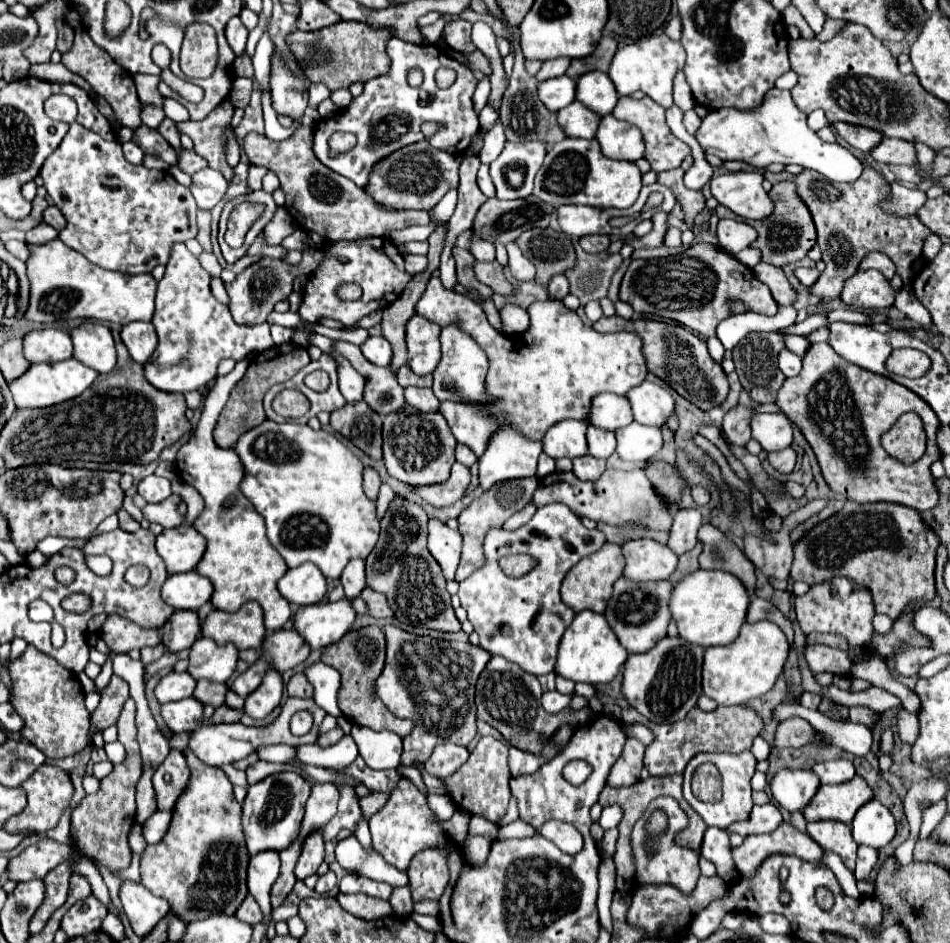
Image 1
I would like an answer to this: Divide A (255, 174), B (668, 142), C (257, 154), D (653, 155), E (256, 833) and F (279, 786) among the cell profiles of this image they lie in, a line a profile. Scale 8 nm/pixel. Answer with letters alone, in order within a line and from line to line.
A
B D
C
E F

